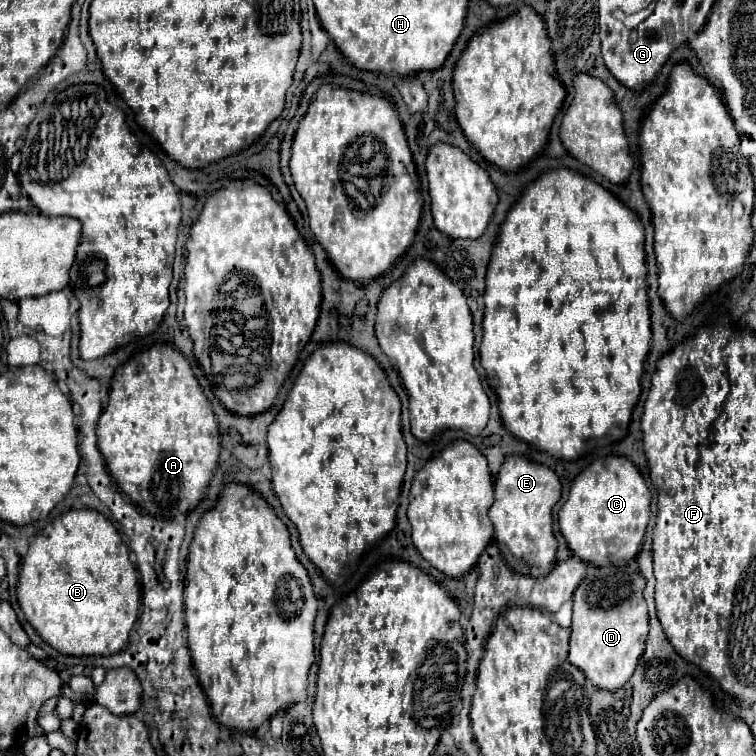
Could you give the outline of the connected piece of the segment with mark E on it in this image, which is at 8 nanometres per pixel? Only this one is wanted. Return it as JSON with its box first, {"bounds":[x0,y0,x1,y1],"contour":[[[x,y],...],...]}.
{"bounds":[489,454,561,578],"contour":[[[519,454],[505,456],[505,462],[495,478],[495,502],[489,508],[489,518],[495,526],[499,550],[515,572],[541,578],[555,564],[557,540],[551,528],[551,510],[559,498],[561,482],[551,468],[531,462]]]}

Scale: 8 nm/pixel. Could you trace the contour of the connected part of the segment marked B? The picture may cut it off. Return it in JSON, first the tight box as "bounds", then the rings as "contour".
{"bounds":[17,510,139,656],"contour":[[[67,510],[29,544],[19,564],[17,600],[37,630],[61,654],[109,656],[123,650],[139,614],[139,580],[117,528],[97,510]]]}

